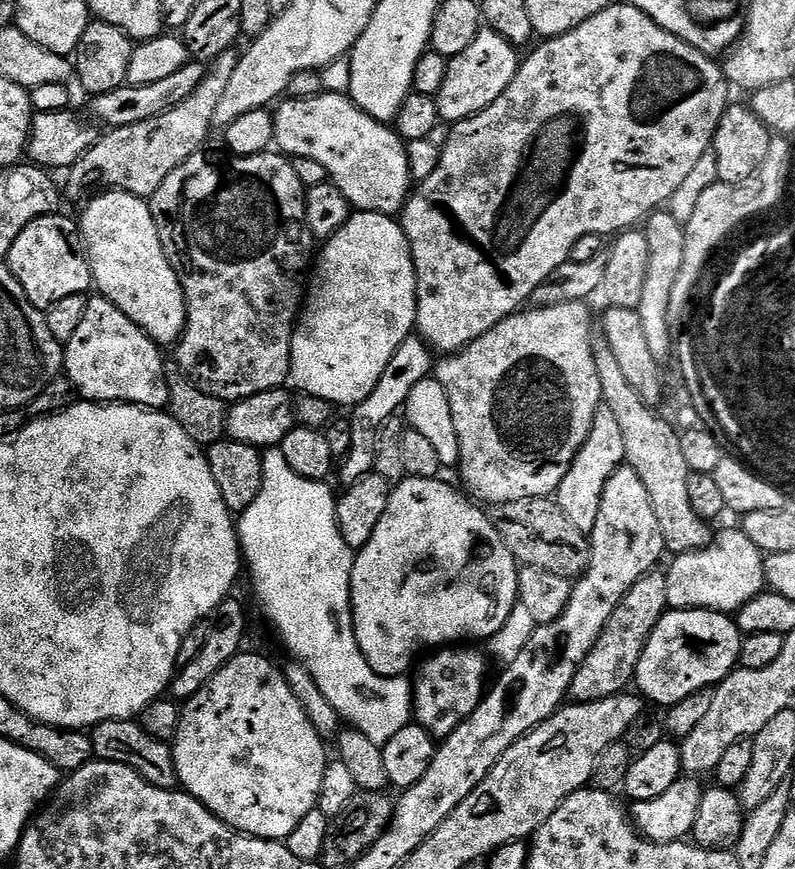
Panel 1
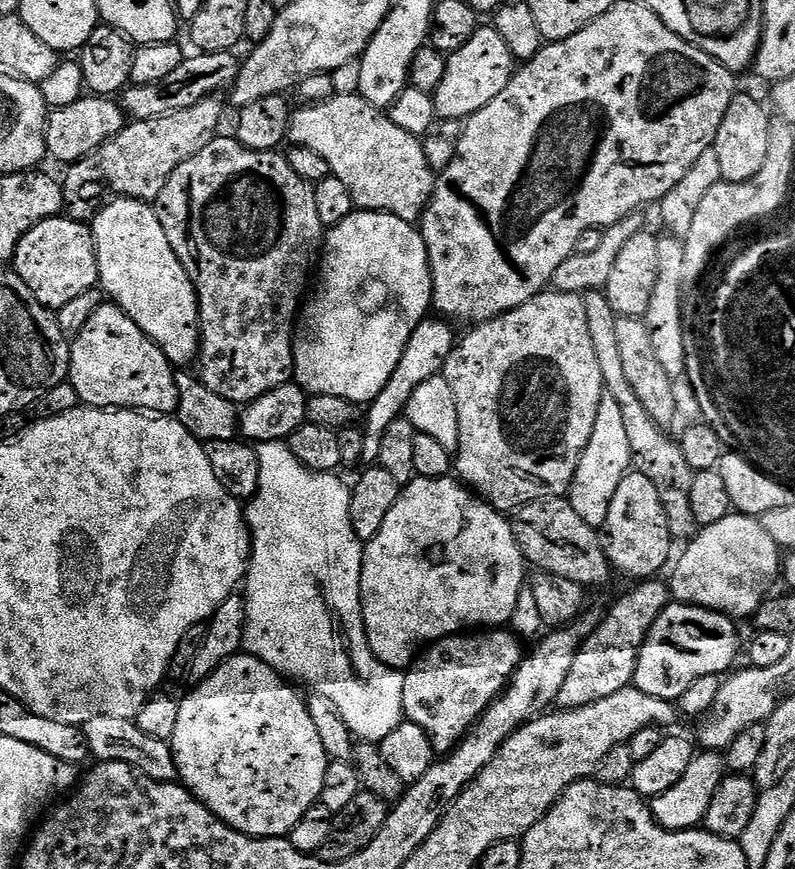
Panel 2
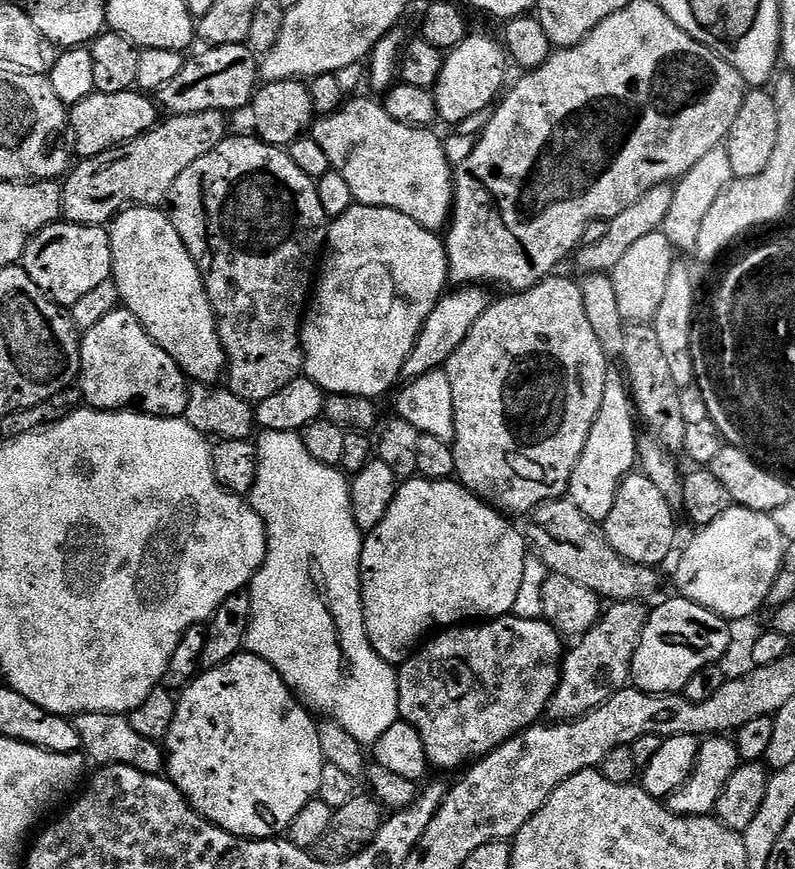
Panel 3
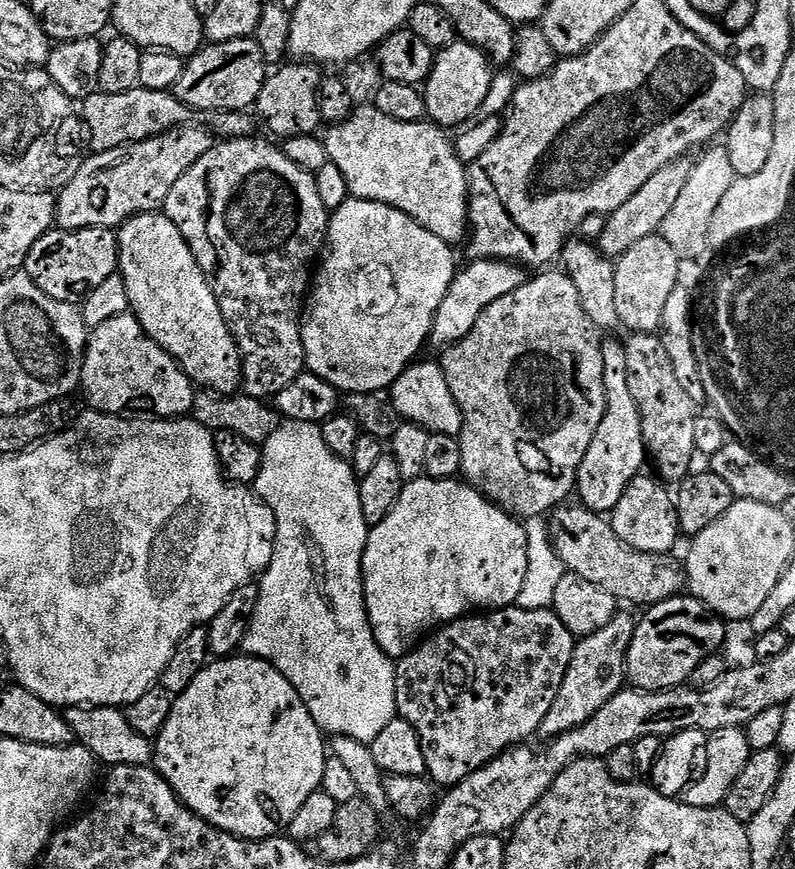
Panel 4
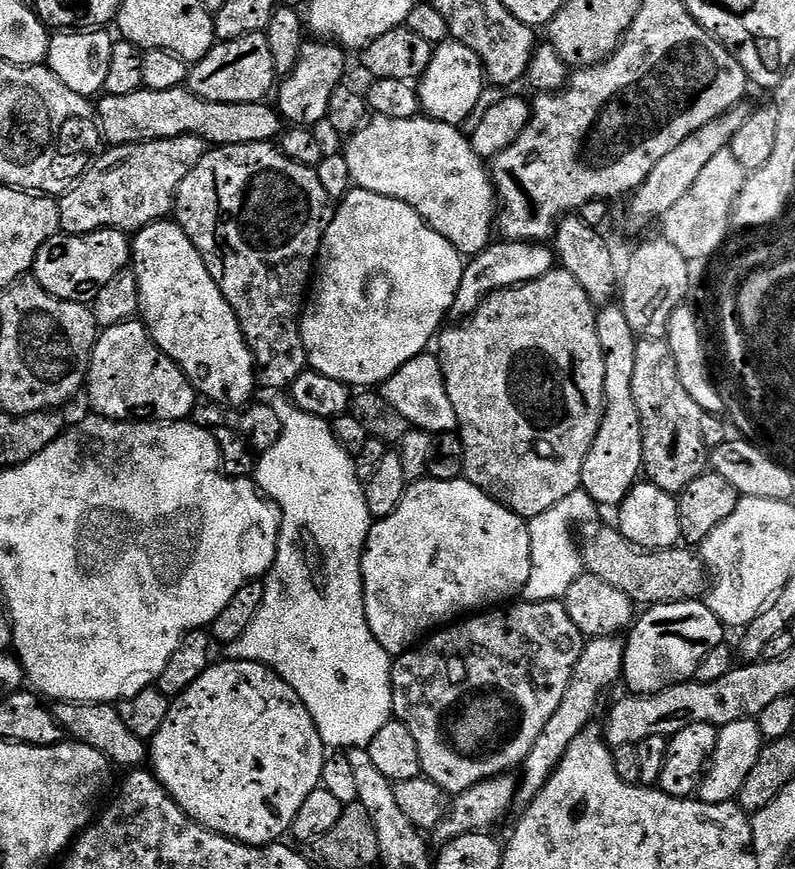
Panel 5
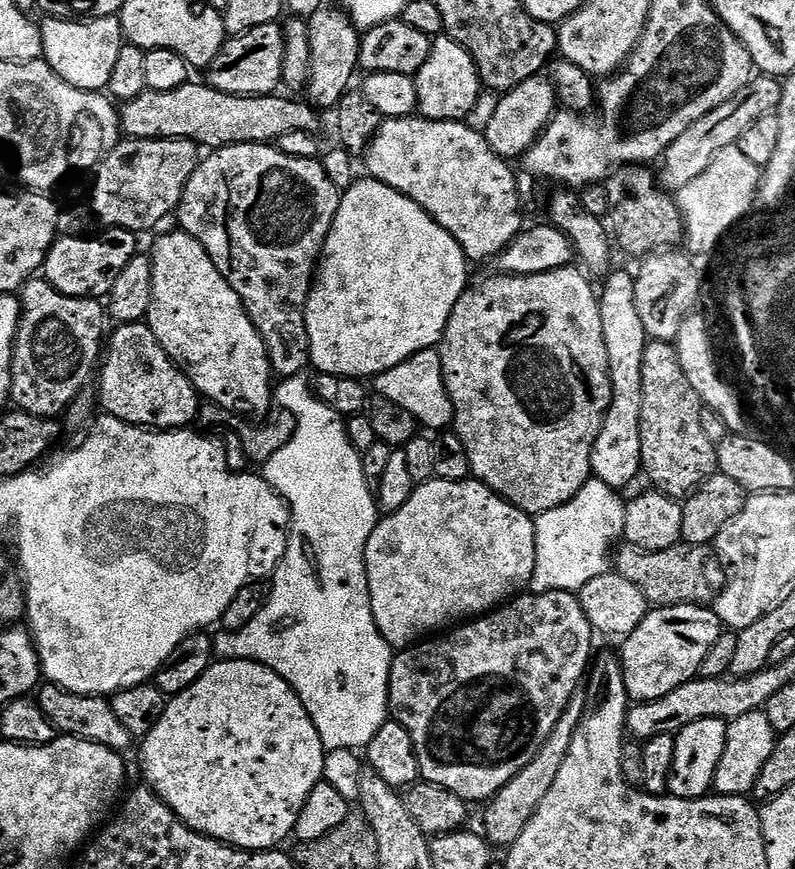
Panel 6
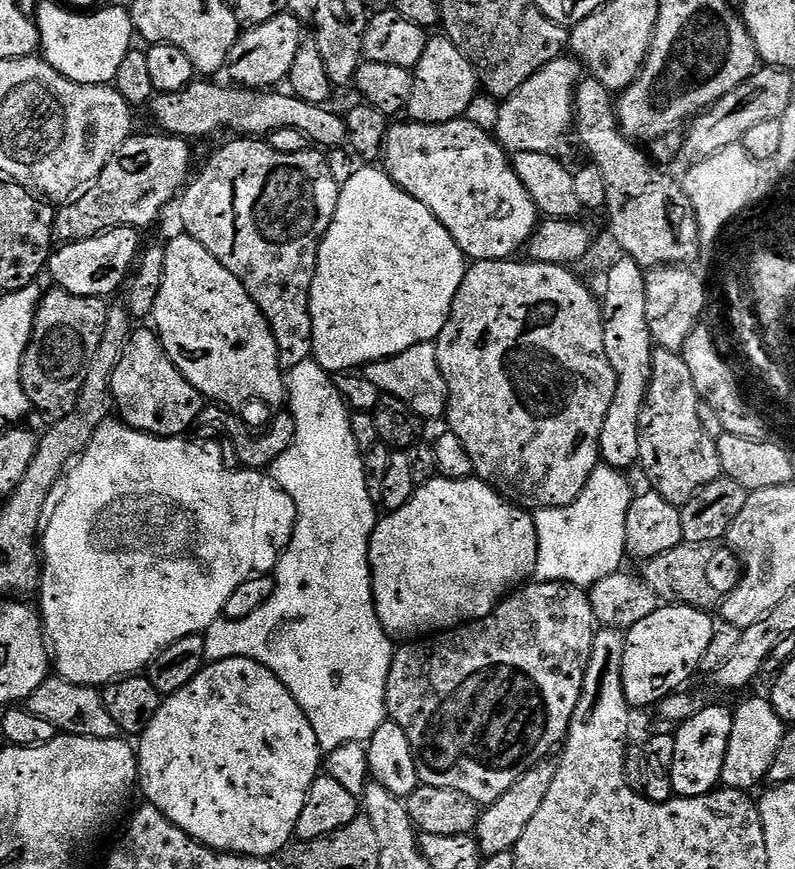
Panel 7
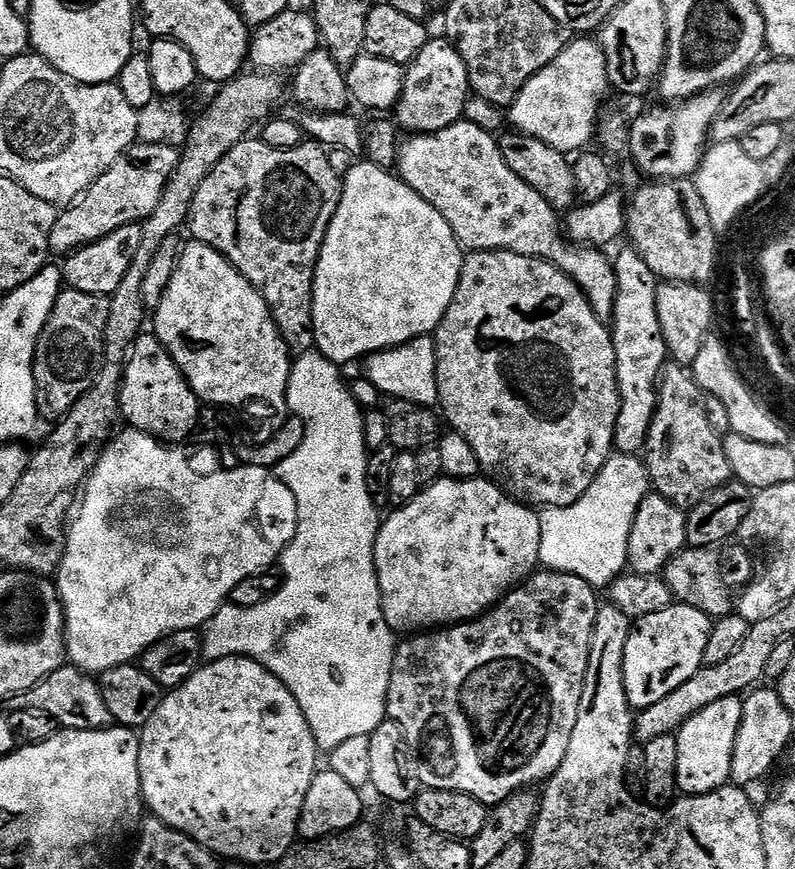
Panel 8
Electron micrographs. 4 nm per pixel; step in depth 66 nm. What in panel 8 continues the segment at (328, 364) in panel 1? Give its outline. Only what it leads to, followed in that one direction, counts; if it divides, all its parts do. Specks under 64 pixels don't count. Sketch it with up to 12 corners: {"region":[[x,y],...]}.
{"region":[[399,175],[342,178],[312,279],[336,365],[432,336],[465,249]]}

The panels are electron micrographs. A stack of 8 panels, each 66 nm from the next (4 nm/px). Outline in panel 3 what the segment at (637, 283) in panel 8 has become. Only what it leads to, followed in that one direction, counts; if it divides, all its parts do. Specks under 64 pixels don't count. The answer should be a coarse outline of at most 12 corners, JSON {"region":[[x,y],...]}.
{"region":[[625,377],[602,406],[567,499],[596,524],[637,467],[637,415]]}

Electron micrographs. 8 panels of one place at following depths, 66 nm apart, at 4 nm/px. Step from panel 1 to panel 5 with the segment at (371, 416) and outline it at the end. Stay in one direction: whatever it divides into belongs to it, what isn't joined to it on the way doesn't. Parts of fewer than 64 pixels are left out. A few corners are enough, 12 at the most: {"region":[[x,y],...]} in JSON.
{"region":[[505,239],[465,263],[451,315],[534,282],[557,264],[547,243]]}

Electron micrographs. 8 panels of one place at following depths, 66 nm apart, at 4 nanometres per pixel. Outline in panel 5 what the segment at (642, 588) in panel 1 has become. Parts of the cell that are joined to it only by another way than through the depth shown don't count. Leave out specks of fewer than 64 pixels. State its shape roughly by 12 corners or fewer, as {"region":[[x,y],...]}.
{"region":[[594,636],[518,772],[515,803],[550,782],[624,670],[625,641]]}

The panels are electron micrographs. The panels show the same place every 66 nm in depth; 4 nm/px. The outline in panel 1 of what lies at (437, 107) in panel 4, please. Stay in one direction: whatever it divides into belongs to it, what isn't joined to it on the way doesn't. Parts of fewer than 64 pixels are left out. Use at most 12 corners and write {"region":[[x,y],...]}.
{"region":[[481,27],[449,59],[435,96],[453,125],[486,110],[520,69],[518,50]]}

